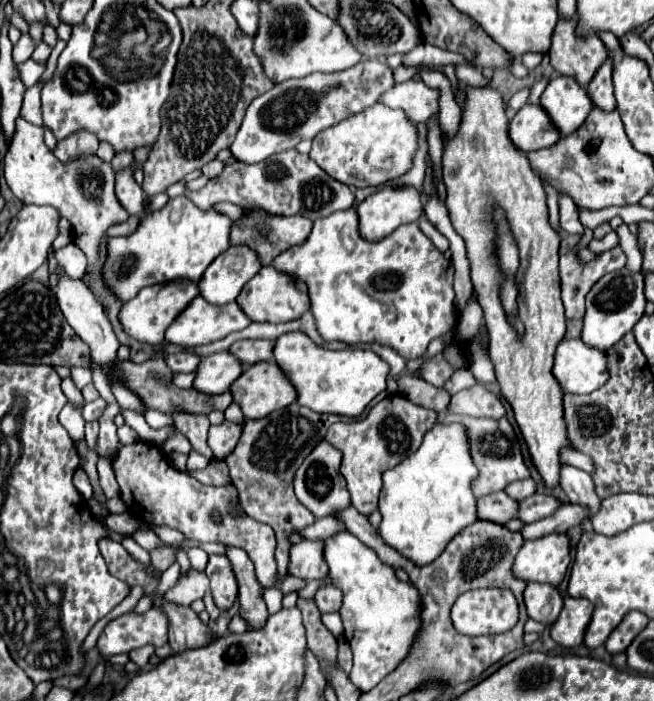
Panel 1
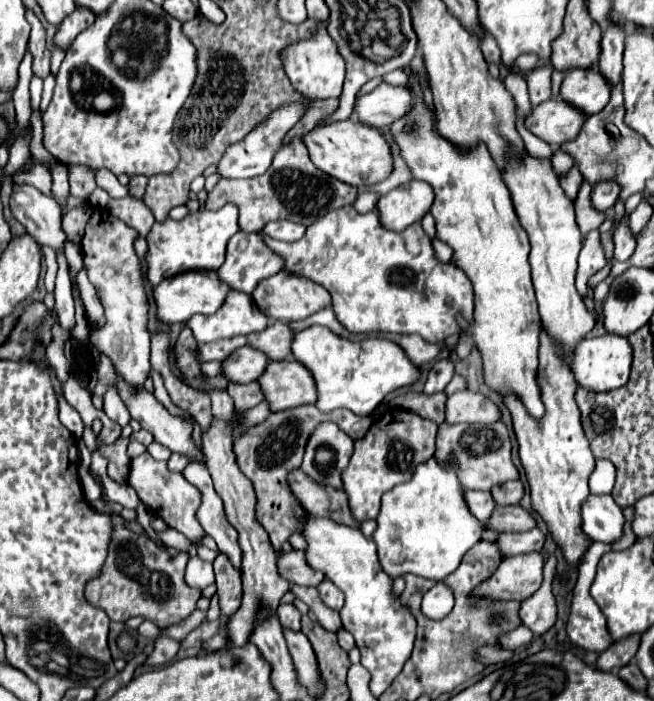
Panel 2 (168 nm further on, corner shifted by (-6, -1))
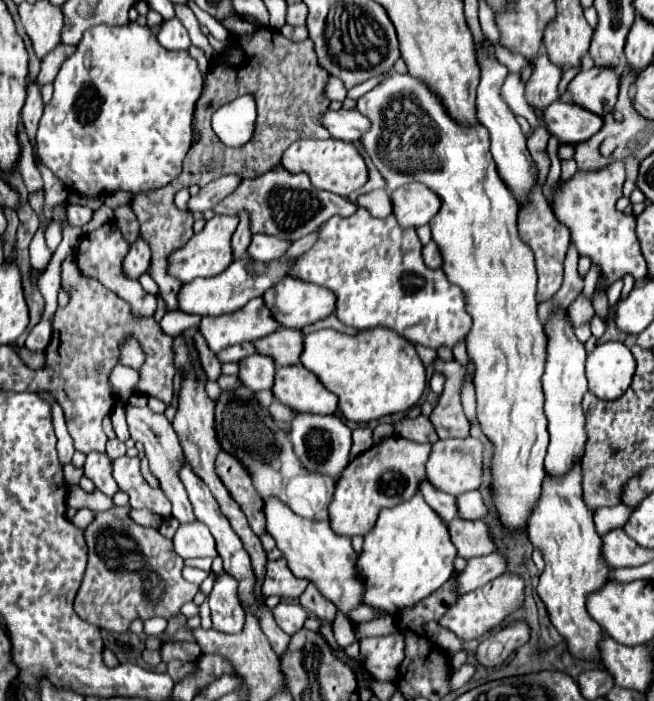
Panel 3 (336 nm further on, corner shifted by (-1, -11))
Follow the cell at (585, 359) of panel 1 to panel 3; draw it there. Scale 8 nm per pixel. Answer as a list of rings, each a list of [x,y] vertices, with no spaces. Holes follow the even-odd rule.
[[[602,343],[586,361],[588,389],[600,399],[618,399],[630,387],[634,369],[634,355],[624,343]]]

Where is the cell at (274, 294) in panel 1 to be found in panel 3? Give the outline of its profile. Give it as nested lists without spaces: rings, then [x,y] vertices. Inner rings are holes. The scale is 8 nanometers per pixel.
[[[286,277],[282,283],[268,289],[264,293],[264,301],[284,327],[296,329],[332,315],[336,307],[334,291],[294,277]]]

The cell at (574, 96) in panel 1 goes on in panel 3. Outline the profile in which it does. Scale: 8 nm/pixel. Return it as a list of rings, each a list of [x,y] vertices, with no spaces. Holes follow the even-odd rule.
[[[592,67],[590,71],[580,71],[568,85],[574,103],[596,115],[606,115],[614,109],[618,101],[618,89],[618,69],[610,67]]]

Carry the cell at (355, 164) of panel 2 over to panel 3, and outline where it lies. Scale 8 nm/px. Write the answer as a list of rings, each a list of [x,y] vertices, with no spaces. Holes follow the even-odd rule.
[[[338,139],[296,141],[288,147],[288,151],[284,151],[280,165],[290,173],[306,173],[316,189],[330,191],[340,197],[348,197],[352,191],[360,189],[368,179],[366,163],[360,157],[360,153],[354,149],[354,145],[346,143],[346,141],[338,141]]]

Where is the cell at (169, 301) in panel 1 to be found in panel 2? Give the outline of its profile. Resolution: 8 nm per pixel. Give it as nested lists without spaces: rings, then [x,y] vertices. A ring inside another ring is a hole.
[[[187,271],[175,277],[169,277],[161,281],[157,287],[153,287],[153,299],[157,305],[157,321],[165,325],[183,323],[191,319],[197,313],[211,315],[219,309],[219,305],[225,301],[225,295],[229,293],[229,287],[217,279],[217,271]]]

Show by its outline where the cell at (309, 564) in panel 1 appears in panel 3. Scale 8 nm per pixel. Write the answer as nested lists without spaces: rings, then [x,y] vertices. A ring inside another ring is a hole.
[[[286,559],[268,561],[266,563],[266,577],[264,577],[264,597],[278,595],[280,599],[298,599],[300,593],[306,589],[308,581],[294,577],[288,569]]]

